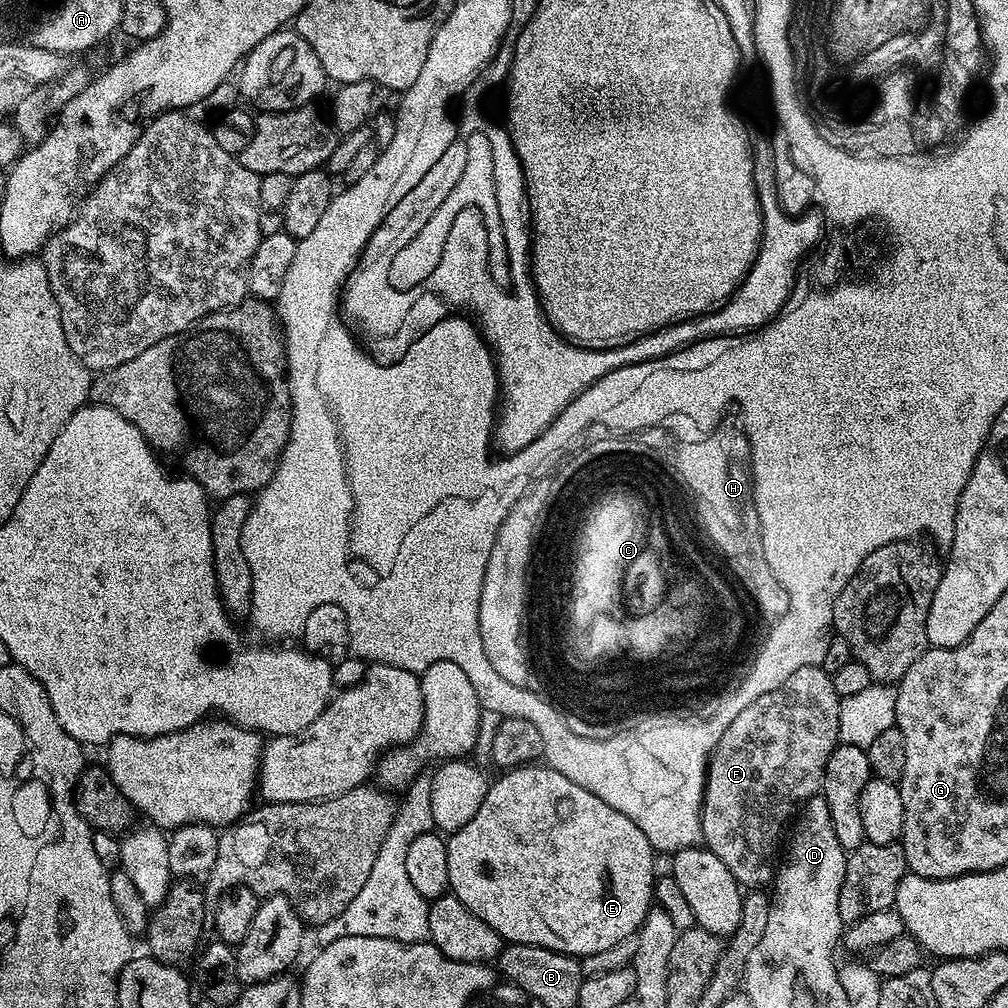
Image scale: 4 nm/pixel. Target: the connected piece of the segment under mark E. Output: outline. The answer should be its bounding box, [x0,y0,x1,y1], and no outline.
[447,766,658,958]

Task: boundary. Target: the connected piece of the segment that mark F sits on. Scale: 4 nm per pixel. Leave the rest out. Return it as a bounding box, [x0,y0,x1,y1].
[700,666,842,890]

